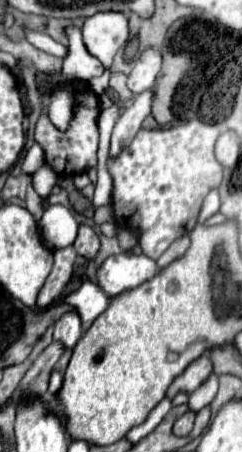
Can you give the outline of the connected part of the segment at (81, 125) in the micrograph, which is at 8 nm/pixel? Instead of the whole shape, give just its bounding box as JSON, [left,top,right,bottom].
[34,83,100,177]

